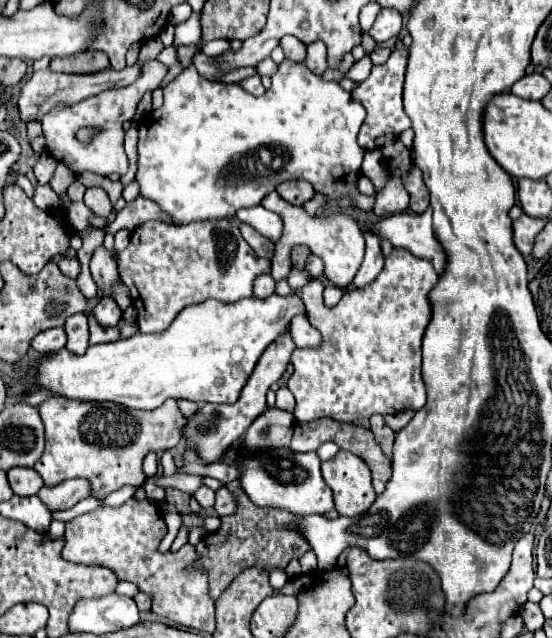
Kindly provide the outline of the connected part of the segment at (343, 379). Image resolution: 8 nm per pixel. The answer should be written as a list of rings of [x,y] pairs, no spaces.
[[[404,247],[392,249],[392,253],[386,257],[386,265],[382,273],[370,285],[362,289],[346,291],[340,303],[332,309],[324,307],[322,303],[322,291],[324,291],[322,281],[312,279],[300,291],[300,297],[306,305],[308,321],[322,335],[322,343],[320,347],[296,349],[292,353],[294,373],[288,379],[288,389],[296,399],[296,409],[292,411],[296,421],[330,417],[334,421],[352,423],[364,417],[372,417],[374,413],[388,415],[408,409],[418,411],[426,403],[426,387],[420,373],[420,365],[422,365],[420,345],[426,325],[430,323],[432,317],[432,305],[428,301],[428,293],[436,283],[438,283],[438,273],[434,271],[432,263],[414,257]]]

